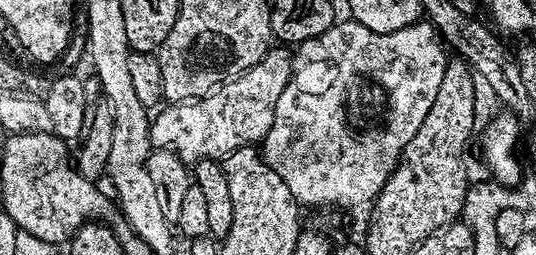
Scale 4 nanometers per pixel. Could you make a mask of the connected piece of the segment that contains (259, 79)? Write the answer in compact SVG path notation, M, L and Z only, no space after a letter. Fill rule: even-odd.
M283 46L278 49L270 49L255 66L200 98L166 103L157 113L162 112L152 117L150 145L169 148L186 164L194 164L200 160L222 160L236 149L260 143L273 125L275 102L289 81L292 68L290 51Z

